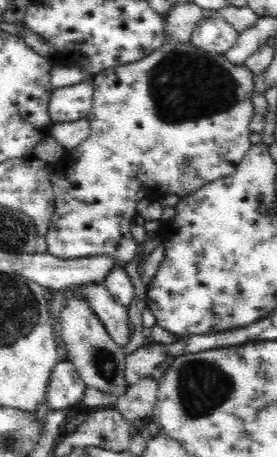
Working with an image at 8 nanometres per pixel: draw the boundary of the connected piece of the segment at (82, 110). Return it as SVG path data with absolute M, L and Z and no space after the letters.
M90 83L55 89L49 102L51 124L79 121L88 116L92 107L93 85Z

